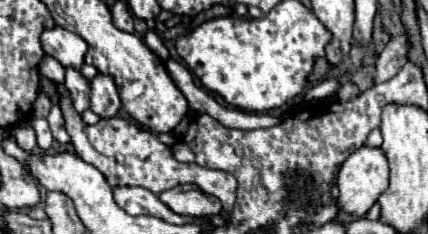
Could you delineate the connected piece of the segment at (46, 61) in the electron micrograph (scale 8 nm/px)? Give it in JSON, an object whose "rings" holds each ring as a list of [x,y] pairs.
{"rings":[[[45,55],[45,57],[41,59],[41,63],[39,63],[39,73],[45,75],[47,79],[55,81],[55,83],[63,83],[63,79],[65,79],[65,67],[63,67],[57,59],[53,59],[53,57],[49,57],[49,55]]]}

